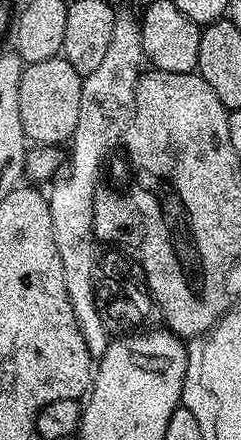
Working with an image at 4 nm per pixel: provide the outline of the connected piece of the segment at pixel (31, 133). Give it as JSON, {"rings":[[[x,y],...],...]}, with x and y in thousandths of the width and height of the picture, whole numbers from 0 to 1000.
{"rings":[[[261,130],[120,143],[83,170],[83,202],[95,243],[95,291],[112,314],[141,327],[170,325],[199,339],[232,339],[245,325],[278,327],[324,284],[324,257],[340,248],[340,193],[349,182]]]}

